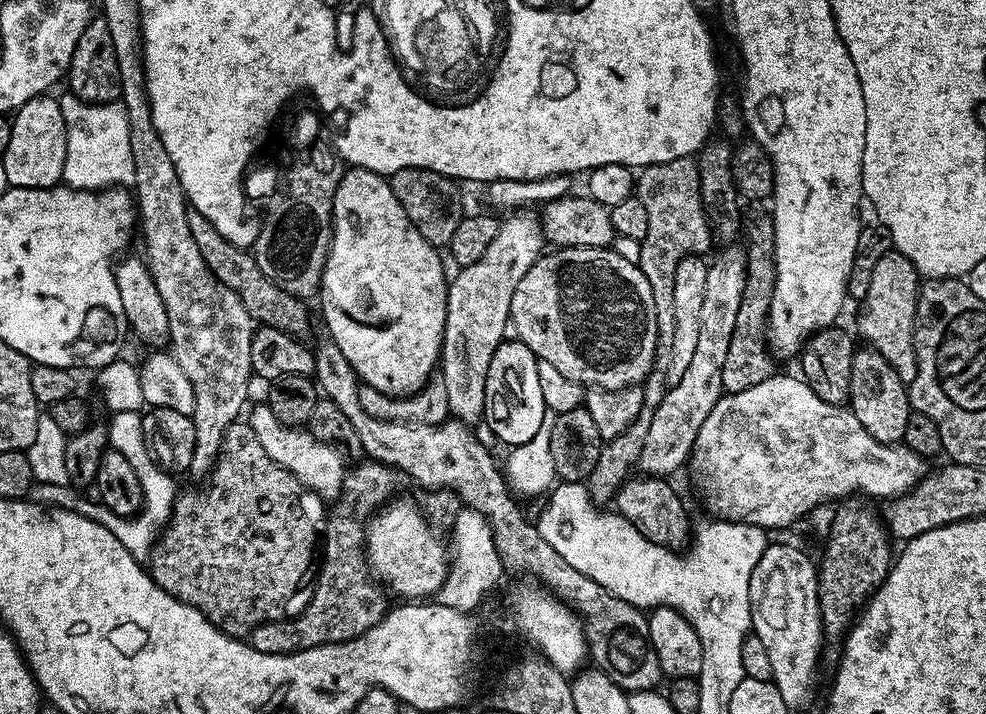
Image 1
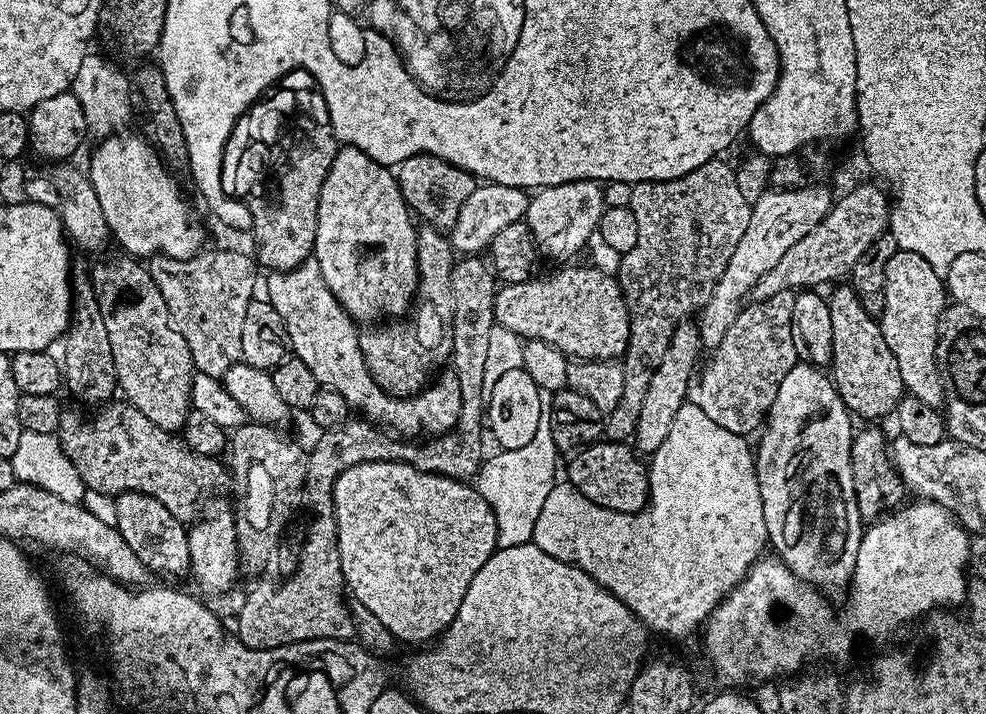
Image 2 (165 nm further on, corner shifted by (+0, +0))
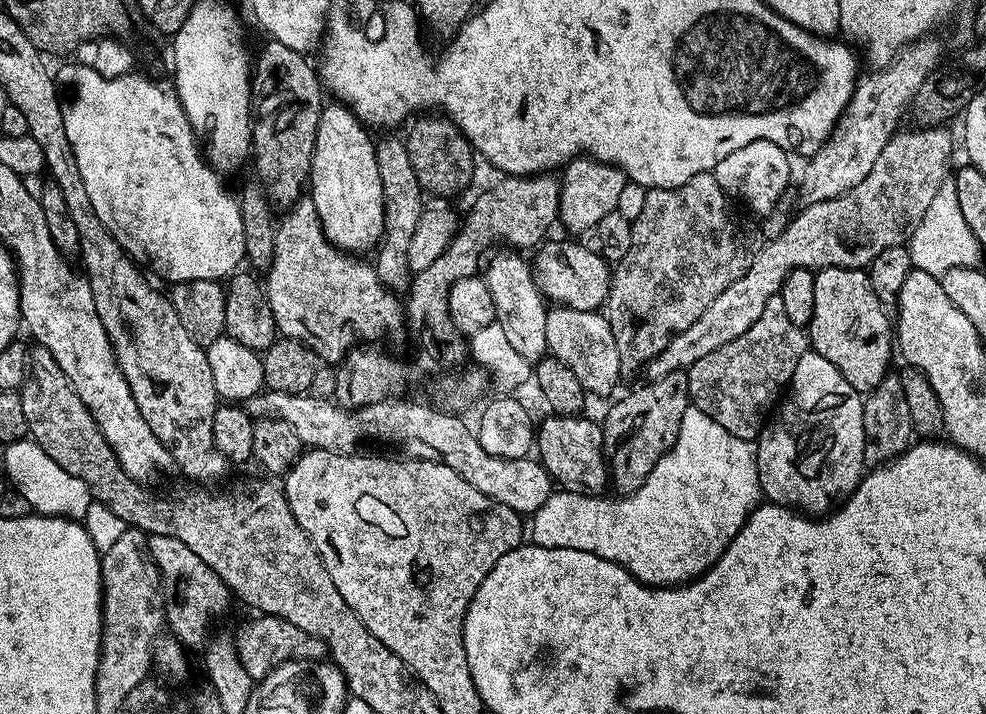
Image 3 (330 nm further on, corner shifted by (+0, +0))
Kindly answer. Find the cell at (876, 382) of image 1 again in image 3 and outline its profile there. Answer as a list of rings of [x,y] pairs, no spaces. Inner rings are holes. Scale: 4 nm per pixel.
[[[822,268],[814,278],[814,312],[808,323],[806,335],[811,351],[822,354],[835,366],[842,378],[850,382],[856,391],[867,394],[878,386],[884,376],[889,375],[888,363],[894,356],[894,324],[882,310],[882,302],[878,302],[878,294],[874,294],[874,286],[870,286],[870,278],[863,268]]]

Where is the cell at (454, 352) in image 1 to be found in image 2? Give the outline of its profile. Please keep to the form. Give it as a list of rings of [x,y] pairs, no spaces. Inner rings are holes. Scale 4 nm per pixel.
[[[575,180],[574,182],[566,182],[558,186],[550,186],[549,188],[539,189],[529,199],[528,215],[526,223],[532,232],[532,237],[536,243],[537,249],[541,253],[544,252],[552,260],[564,260],[567,256],[572,256],[575,252],[583,253],[585,251],[590,234],[599,229],[600,219],[605,210],[604,189],[597,181],[594,180]]]

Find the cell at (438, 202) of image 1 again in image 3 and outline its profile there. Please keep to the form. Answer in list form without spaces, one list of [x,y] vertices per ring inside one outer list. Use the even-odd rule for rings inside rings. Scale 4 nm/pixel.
[[[424,114],[413,119],[411,124],[412,129],[406,135],[406,143],[410,166],[414,166],[414,174],[418,174],[421,189],[425,193],[437,192],[440,196],[462,191],[476,172],[477,157],[472,143],[464,137],[458,125],[443,114]]]

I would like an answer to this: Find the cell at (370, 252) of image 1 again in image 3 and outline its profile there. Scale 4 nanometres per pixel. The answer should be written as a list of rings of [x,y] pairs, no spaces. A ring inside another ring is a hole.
[[[325,103],[318,118],[318,134],[314,142],[314,158],[310,173],[310,195],[324,233],[330,243],[344,252],[368,254],[384,239],[384,195],[382,178],[378,174],[378,158],[373,137],[368,137],[369,129],[361,124],[352,109],[339,103]]]

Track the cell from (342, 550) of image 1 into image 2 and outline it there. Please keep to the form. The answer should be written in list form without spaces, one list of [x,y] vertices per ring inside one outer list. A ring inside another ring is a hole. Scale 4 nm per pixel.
[[[466,256],[453,265],[451,297],[454,298],[454,344],[450,368],[458,378],[459,390],[462,391],[462,410],[451,432],[429,439],[432,440],[429,444],[416,444],[420,442],[397,438],[370,420],[349,418],[345,424],[319,433],[316,445],[308,452],[302,500],[305,505],[308,503],[308,512],[313,520],[308,524],[308,533],[300,548],[300,561],[292,577],[282,581],[277,588],[272,584],[264,584],[247,593],[245,606],[234,619],[235,635],[247,648],[281,648],[295,644],[297,640],[351,641],[356,636],[356,621],[352,619],[349,605],[344,605],[346,585],[338,554],[336,515],[332,501],[334,476],[333,473],[320,473],[320,468],[343,470],[366,462],[403,462],[413,468],[444,470],[449,460],[452,464],[460,464],[461,477],[472,478],[479,472],[486,456],[482,442],[486,403],[482,400],[481,386],[484,382],[490,330],[496,324],[493,314],[495,293],[495,273],[481,257]]]

